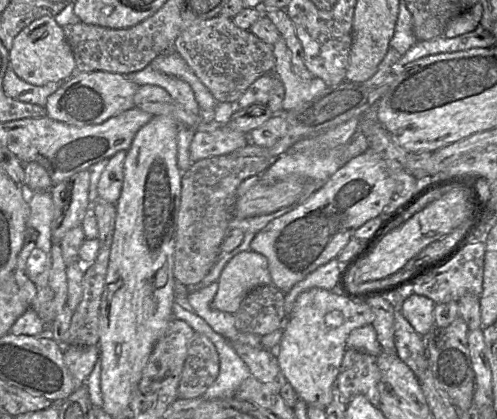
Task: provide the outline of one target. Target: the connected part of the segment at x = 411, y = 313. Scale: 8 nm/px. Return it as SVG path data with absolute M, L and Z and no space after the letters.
M411 293L402 304L401 313L413 329L422 337L435 326L433 310L435 303L421 295Z

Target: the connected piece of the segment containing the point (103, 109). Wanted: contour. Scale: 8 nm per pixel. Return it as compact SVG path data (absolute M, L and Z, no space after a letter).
M75 73L61 88L49 96L45 105L47 117L77 127L98 125L134 108L134 95L138 88L119 74Z

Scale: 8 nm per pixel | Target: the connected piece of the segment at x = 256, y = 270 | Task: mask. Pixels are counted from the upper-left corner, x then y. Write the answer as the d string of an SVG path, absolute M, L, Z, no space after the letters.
M251 250L238 253L221 271L211 307L235 314L251 290L269 284L272 281L266 257Z

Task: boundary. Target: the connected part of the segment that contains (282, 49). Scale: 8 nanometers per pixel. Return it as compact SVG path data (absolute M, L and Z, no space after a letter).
M281 37L273 45L273 54L275 58L273 75L284 87L284 99L280 114L311 101L326 88L326 84L319 78L313 78L307 82L297 78L292 71L290 50Z

